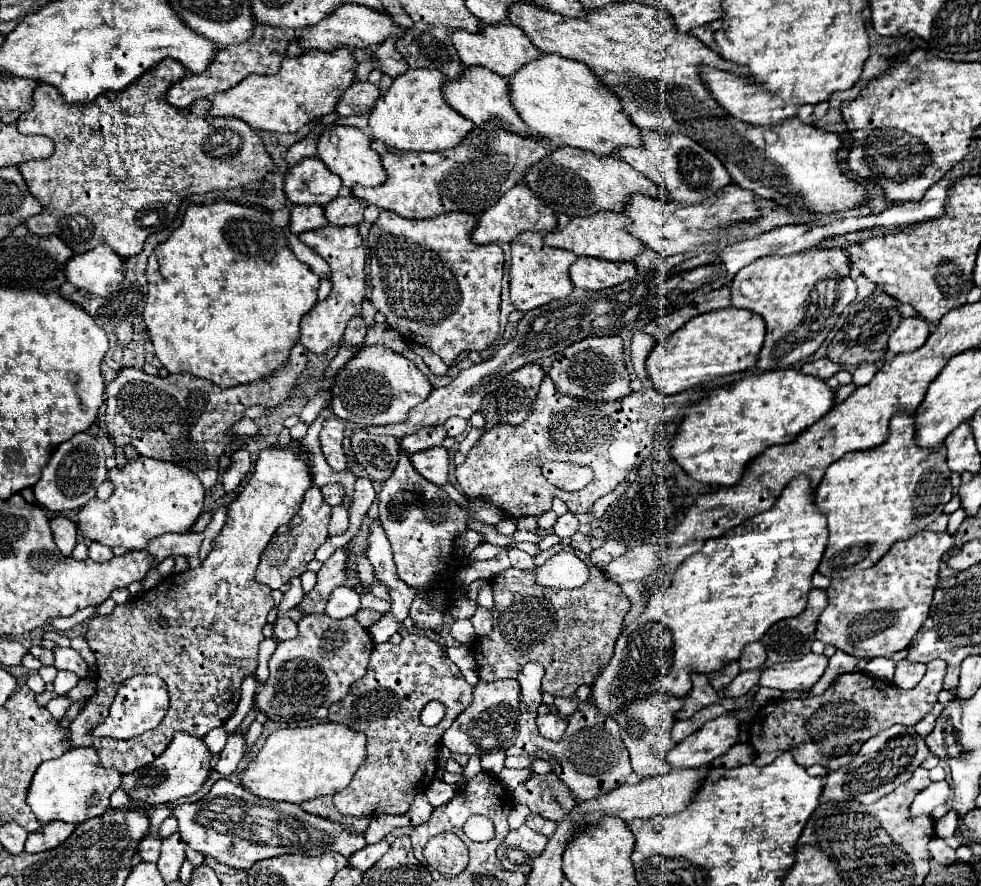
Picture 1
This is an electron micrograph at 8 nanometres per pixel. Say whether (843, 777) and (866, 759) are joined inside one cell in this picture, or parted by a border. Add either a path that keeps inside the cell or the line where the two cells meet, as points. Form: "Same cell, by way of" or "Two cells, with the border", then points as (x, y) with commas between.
Same cell, by way of (852, 770), (859, 761)

